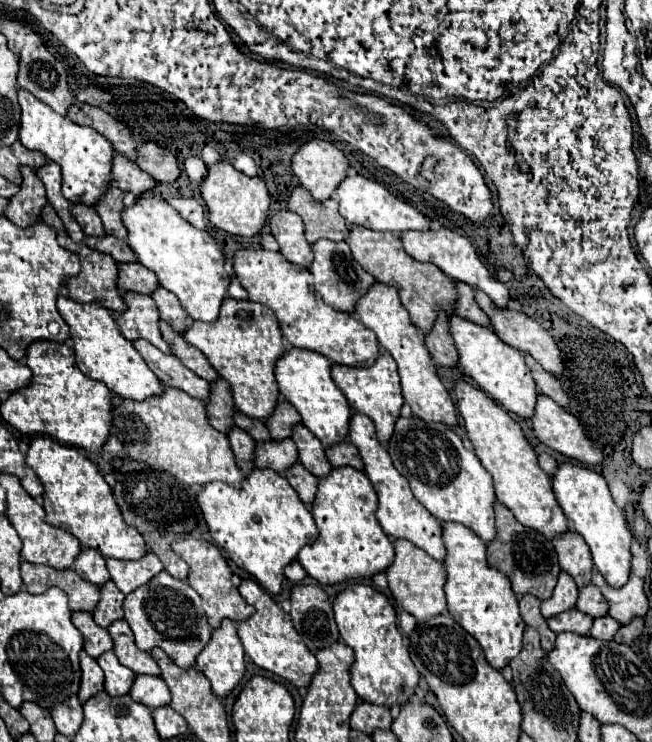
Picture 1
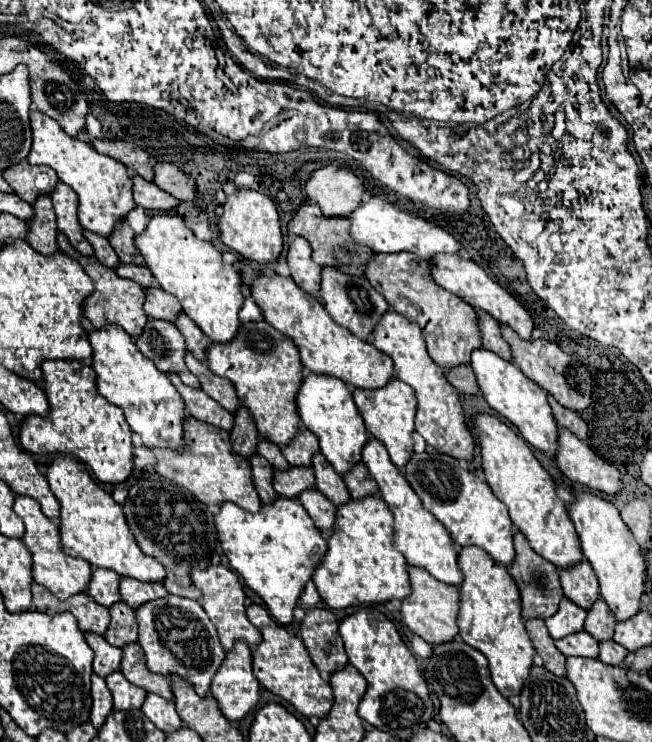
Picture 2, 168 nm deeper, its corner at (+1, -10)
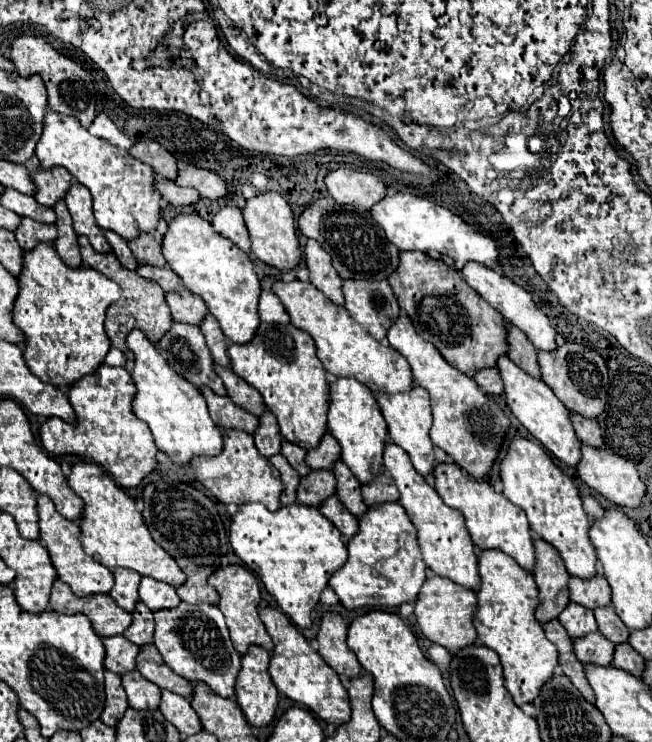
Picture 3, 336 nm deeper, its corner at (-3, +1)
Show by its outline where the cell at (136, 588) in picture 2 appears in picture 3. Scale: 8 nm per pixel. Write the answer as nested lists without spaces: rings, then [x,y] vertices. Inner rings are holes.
[[[142,577],[140,581],[140,601],[146,603],[152,611],[174,609],[180,603],[176,589],[164,585],[162,581],[152,581],[150,577]]]

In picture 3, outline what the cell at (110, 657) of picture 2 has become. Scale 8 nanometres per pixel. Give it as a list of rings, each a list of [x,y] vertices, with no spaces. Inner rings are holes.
[[[122,635],[106,637],[102,641],[104,641],[104,647],[106,647],[104,667],[108,671],[118,673],[118,675],[124,675],[124,673],[136,669],[136,655],[140,653],[140,647],[138,645],[134,645],[132,641],[128,641]]]

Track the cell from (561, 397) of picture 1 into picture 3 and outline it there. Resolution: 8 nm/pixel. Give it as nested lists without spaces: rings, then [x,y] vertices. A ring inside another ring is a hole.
[[[572,413],[570,419],[572,419],[572,425],[576,429],[578,439],[584,445],[590,445],[590,447],[596,447],[596,449],[602,449],[604,447],[602,429],[600,429],[600,425],[598,425],[596,419],[586,419],[586,417],[580,417],[576,413]]]

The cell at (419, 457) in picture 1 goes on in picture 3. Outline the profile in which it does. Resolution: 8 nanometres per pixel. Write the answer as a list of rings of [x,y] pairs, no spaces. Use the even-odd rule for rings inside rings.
[[[440,463],[434,469],[434,489],[438,491],[438,495],[442,497],[442,501],[446,505],[450,505],[452,509],[458,509],[464,519],[466,519],[466,527],[472,535],[472,541],[476,547],[480,549],[500,549],[506,555],[510,555],[512,559],[516,559],[516,563],[530,571],[536,565],[536,555],[534,555],[534,543],[532,543],[532,531],[526,519],[526,513],[512,505],[502,493],[496,493],[492,489],[490,483],[486,481],[476,481],[470,475],[466,475],[458,465],[454,463]]]

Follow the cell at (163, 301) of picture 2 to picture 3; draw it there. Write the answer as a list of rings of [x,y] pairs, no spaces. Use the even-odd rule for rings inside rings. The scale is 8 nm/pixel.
[[[182,289],[180,293],[166,293],[166,301],[170,305],[174,321],[188,323],[188,325],[200,325],[204,317],[208,315],[208,307],[204,299],[194,295],[188,289]]]

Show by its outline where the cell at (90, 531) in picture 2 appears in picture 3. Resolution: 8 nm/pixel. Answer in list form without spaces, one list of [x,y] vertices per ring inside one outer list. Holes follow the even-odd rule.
[[[76,463],[72,467],[68,483],[74,493],[80,495],[86,503],[84,515],[80,519],[80,541],[86,555],[90,555],[94,561],[102,563],[108,569],[126,567],[138,571],[144,577],[164,581],[172,587],[180,587],[186,581],[186,575],[180,571],[178,563],[152,539],[134,499],[128,497],[100,465]]]

